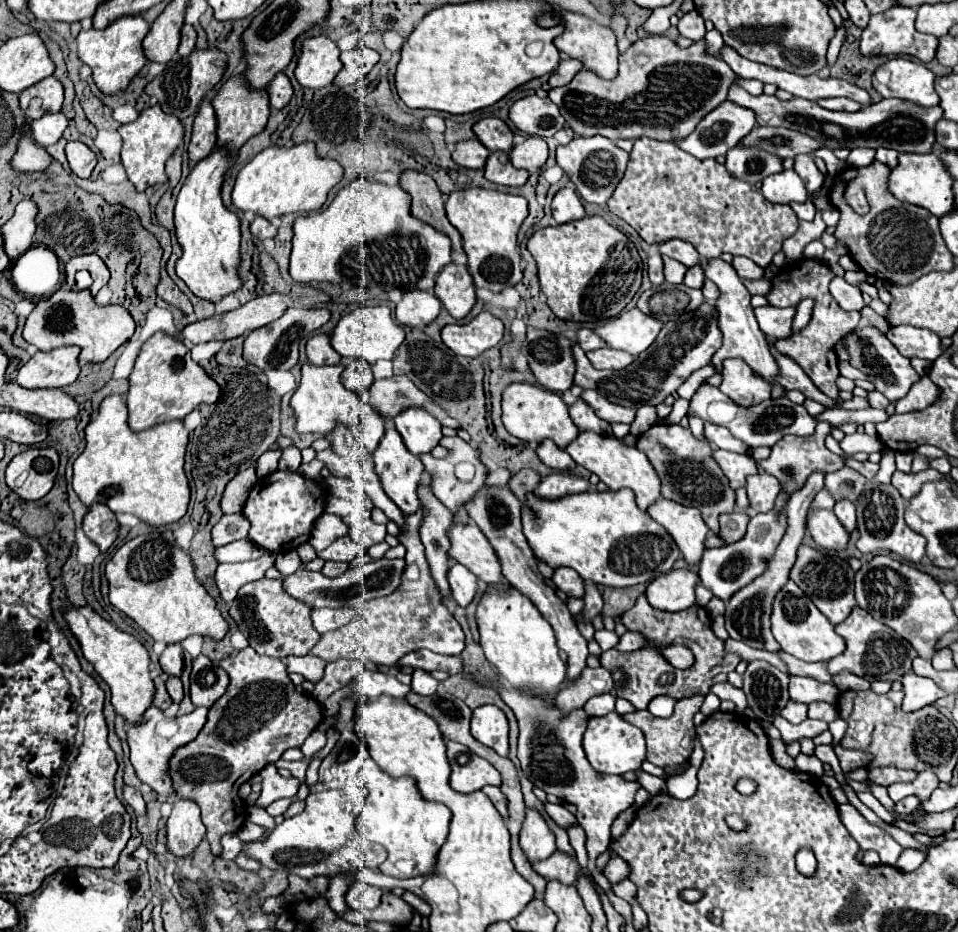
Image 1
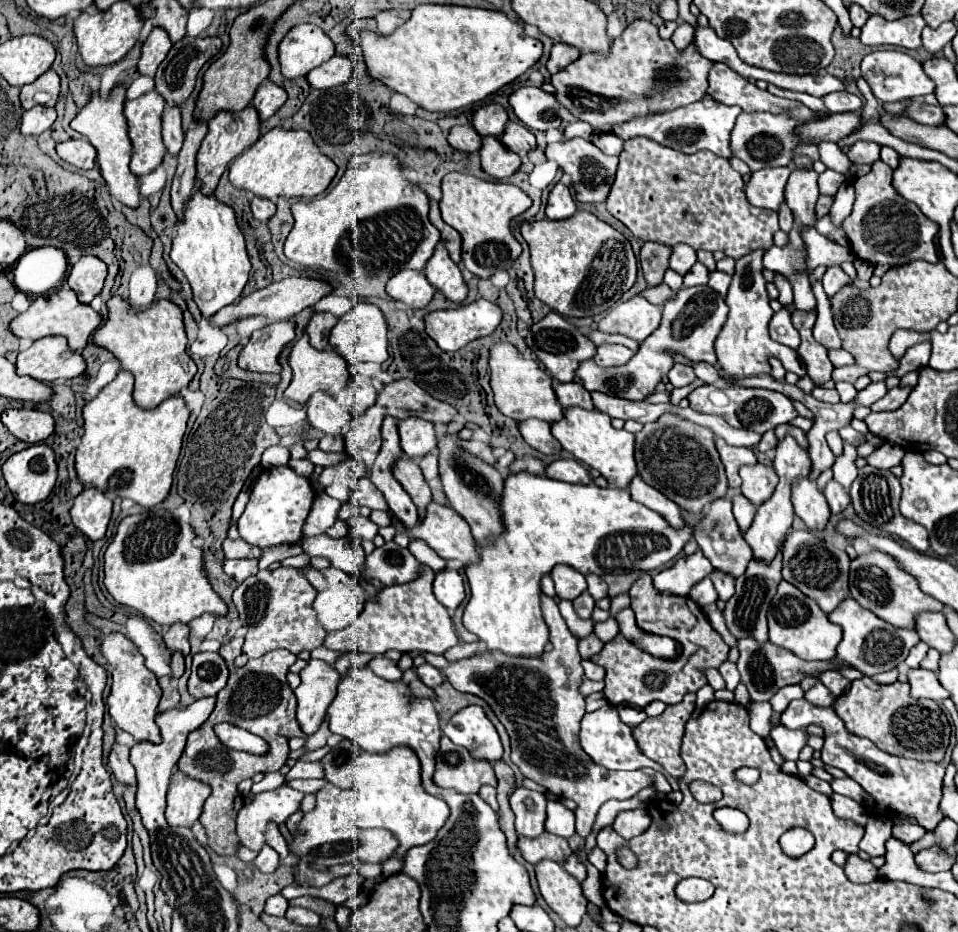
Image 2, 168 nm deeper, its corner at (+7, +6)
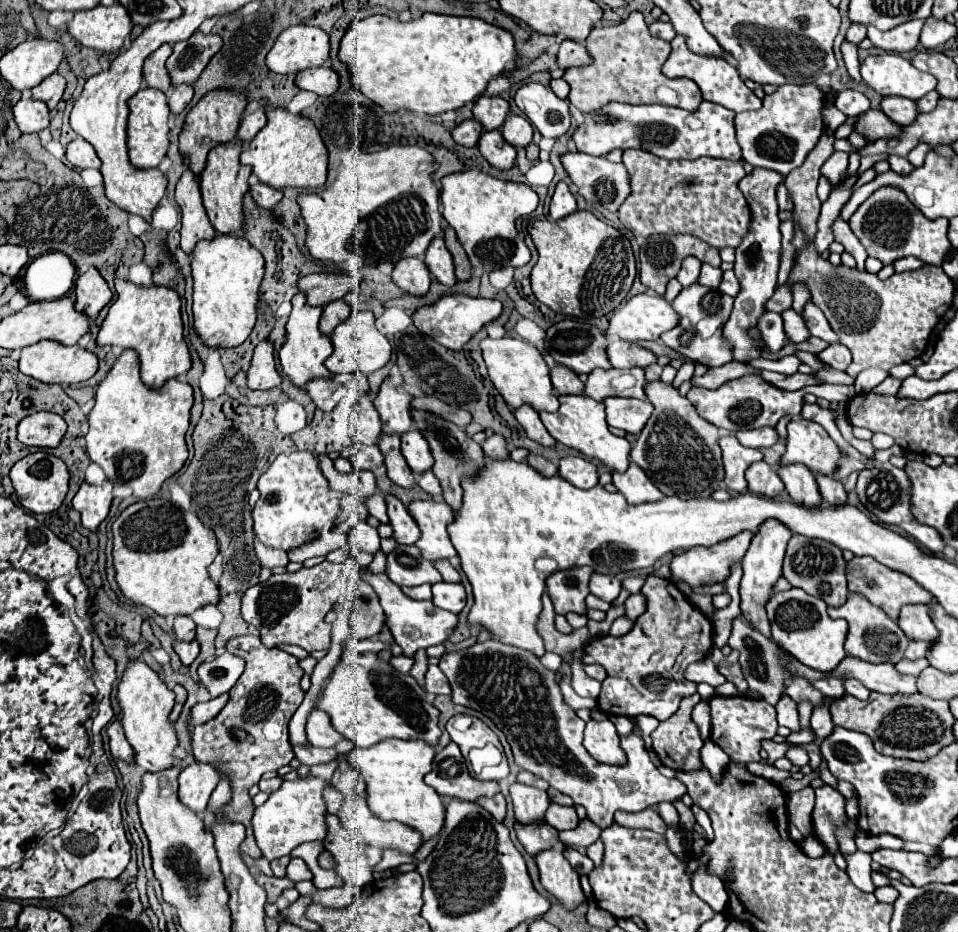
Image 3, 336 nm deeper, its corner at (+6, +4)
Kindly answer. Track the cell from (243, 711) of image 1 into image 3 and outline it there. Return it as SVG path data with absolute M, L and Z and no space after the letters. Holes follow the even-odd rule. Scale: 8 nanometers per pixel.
M243 635L233 637L227 641L225 649L233 655L239 655L247 661L245 673L239 677L237 685L229 691L231 699L225 705L225 709L205 725L195 725L193 729L193 753L197 761L207 761L209 765L215 765L221 773L227 773L231 777L233 785L233 801L225 809L225 817L237 823L243 823L247 827L247 839L241 845L243 855L251 855L253 859L263 857L261 849L257 847L257 841L253 837L251 817L255 811L255 805L249 797L249 789L259 783L261 775L267 771L277 771L283 765L289 765L289 761L295 757L289 743L289 731L287 723L301 705L305 693L299 687L299 681L303 677L303 669L299 667L299 659L281 651L281 649L269 649L261 643L259 637ZM233 729L243 729L247 735L253 737L253 743L249 745L249 737L239 741L233 735Z

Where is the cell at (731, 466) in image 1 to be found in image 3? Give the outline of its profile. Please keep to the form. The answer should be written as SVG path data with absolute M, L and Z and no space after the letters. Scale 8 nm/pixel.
M733 435L721 437L719 447L723 449L723 467L725 467L725 485L731 491L745 493L747 481L745 481L745 469L763 459L763 453L759 449L743 447Z

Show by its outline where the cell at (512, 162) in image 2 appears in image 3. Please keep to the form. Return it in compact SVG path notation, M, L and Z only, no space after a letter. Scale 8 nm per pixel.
M485 131L479 139L481 155L497 169L511 169L515 165L515 147L509 145L499 131Z

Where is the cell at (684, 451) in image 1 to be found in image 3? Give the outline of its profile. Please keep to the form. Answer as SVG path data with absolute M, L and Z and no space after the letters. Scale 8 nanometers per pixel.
M661 379L645 383L645 395L653 405L653 415L631 449L633 463L647 473L663 495L677 495L679 499L711 497L715 489L723 487L723 463L717 443L719 429L699 417L693 403Z

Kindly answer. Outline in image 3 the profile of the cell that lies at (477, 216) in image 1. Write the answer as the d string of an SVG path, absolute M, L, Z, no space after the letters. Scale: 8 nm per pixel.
M469 169L469 171L461 171L461 173L451 173L447 177L441 179L441 205L443 205L443 217L449 221L449 225L455 229L457 239L461 241L465 253L471 259L471 265L489 273L493 269L501 269L505 265L509 267L523 267L531 261L531 251L527 249L525 241L519 239L515 221L521 215L533 213L537 209L537 193L529 187L529 185L521 185L521 183L513 183L513 181L501 181L495 179L479 169Z

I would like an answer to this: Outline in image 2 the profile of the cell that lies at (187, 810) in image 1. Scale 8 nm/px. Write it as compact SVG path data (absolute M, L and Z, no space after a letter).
M178 777L176 783L168 789L168 809L166 819L172 827L192 827L200 813L206 797L210 795L210 787L202 781L190 777Z

